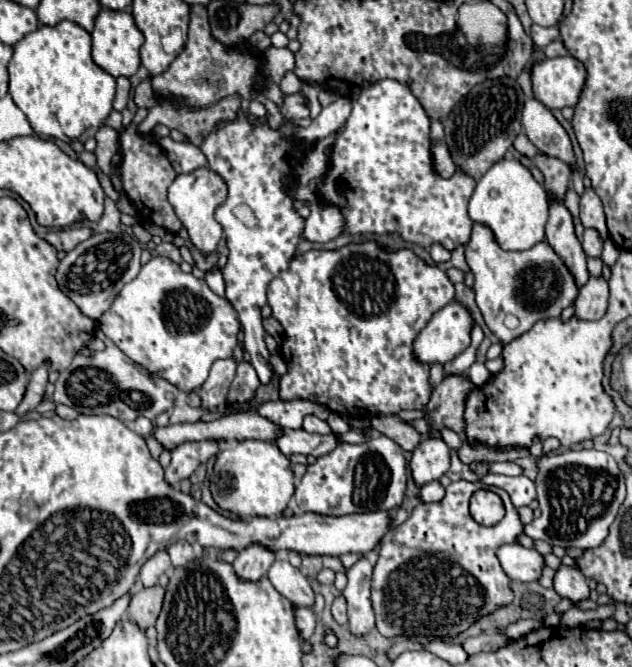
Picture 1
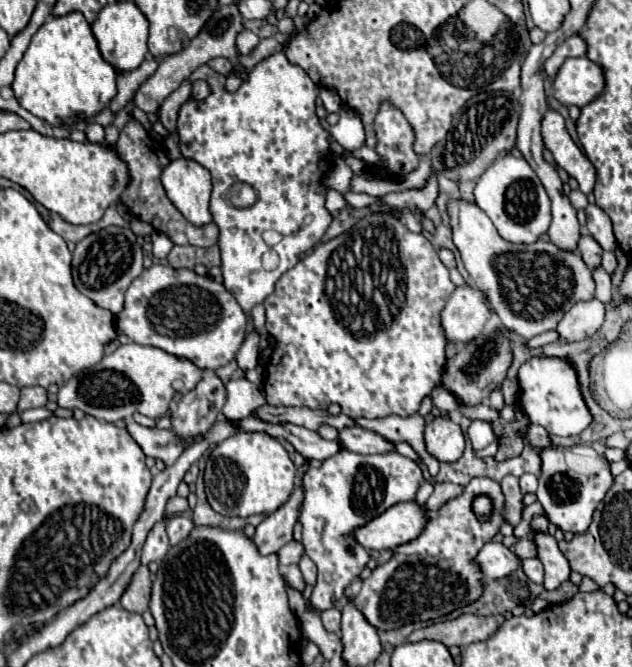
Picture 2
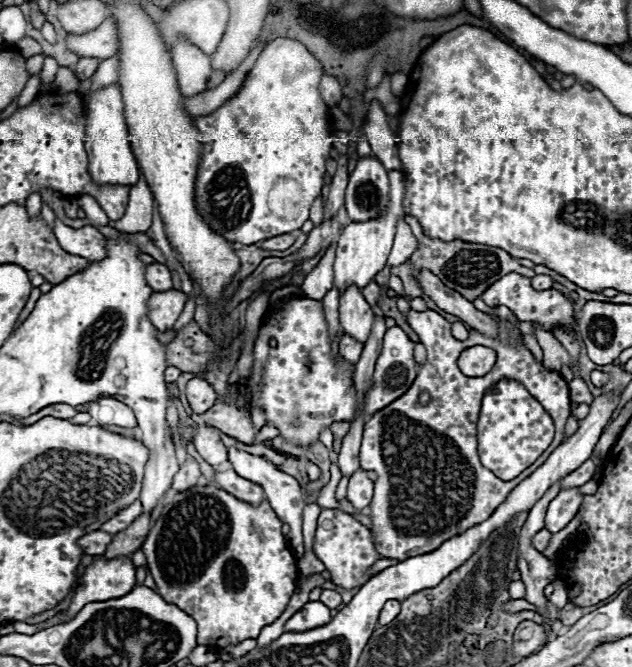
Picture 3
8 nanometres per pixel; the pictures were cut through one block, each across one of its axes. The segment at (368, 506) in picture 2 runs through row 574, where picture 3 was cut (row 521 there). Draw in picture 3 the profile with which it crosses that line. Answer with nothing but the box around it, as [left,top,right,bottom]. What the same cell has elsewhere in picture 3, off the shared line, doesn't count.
[314,510,380,588]

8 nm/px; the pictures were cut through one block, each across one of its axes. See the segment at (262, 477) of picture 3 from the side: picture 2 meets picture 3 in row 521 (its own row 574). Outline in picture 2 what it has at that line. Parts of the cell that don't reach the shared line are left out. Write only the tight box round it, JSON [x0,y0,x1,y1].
[284,564,306,592]

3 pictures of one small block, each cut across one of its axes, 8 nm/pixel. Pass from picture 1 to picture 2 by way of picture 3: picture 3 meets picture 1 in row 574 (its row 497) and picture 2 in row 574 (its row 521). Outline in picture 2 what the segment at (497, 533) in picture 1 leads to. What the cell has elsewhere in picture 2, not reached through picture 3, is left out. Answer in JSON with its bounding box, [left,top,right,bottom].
[354,478,506,630]

